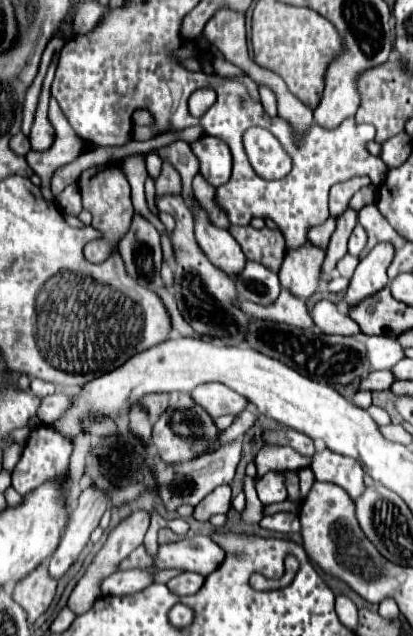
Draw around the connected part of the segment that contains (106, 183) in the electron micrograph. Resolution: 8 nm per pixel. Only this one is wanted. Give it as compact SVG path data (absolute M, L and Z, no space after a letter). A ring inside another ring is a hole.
M106 163L106 165L96 165L96 167L82 171L78 177L78 187L82 193L84 209L92 213L92 227L102 233L100 239L90 241L84 247L84 255L92 263L102 263L112 255L112 251L118 247L120 239L130 229L132 215L134 215L132 201L130 201L130 183L128 183L124 171L116 163Z

